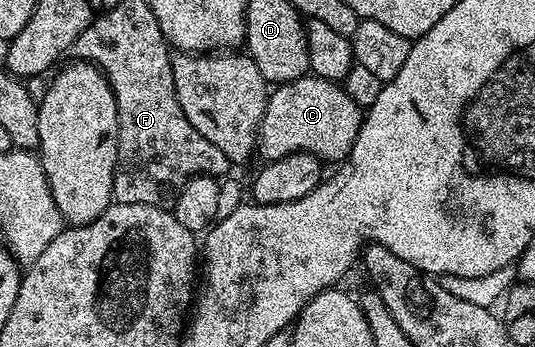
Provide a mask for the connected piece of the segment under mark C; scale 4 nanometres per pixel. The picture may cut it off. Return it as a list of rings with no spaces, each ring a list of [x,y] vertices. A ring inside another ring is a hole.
[[[307,76],[275,85],[269,91],[266,111],[258,129],[257,153],[263,154],[266,162],[275,162],[287,158],[290,154],[303,153],[315,154],[327,163],[341,164],[350,157],[350,149],[354,147],[354,142],[362,128],[363,117],[363,107],[358,106],[356,100],[352,100],[352,96],[348,96],[348,92],[339,83]]]

